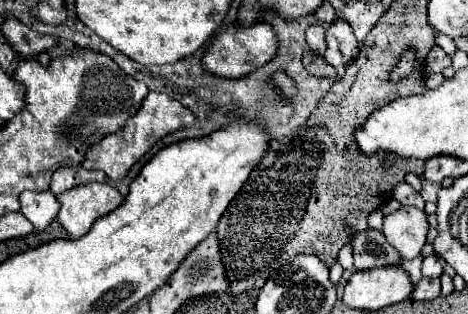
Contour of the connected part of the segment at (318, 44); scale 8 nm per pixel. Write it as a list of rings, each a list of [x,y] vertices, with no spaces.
[[[313,24],[307,28],[307,44],[317,56],[323,54],[323,48],[327,48],[327,44],[325,44],[325,28],[321,24]]]

